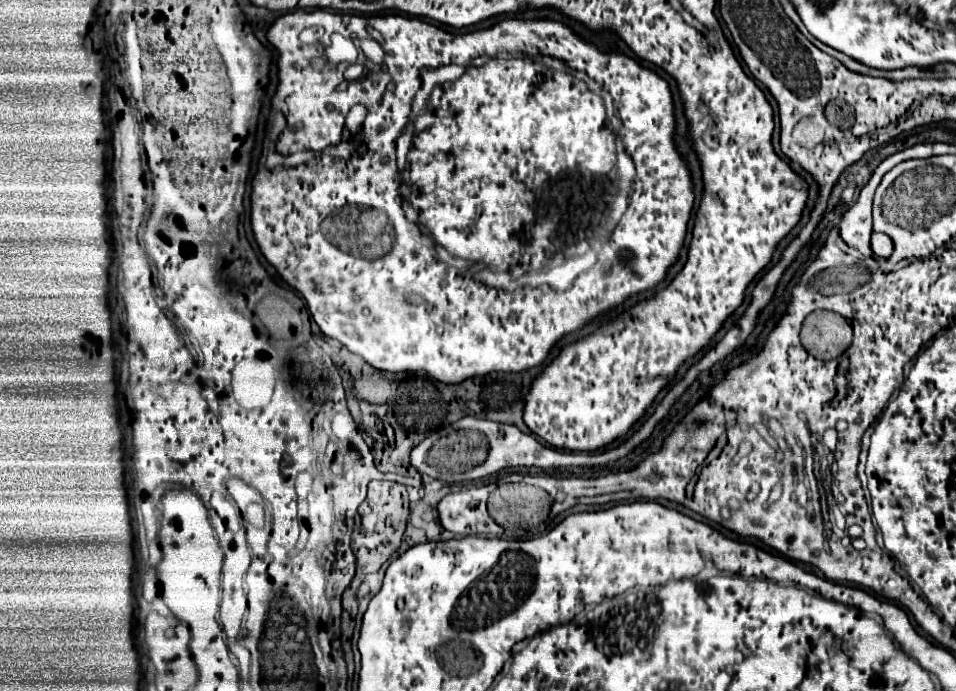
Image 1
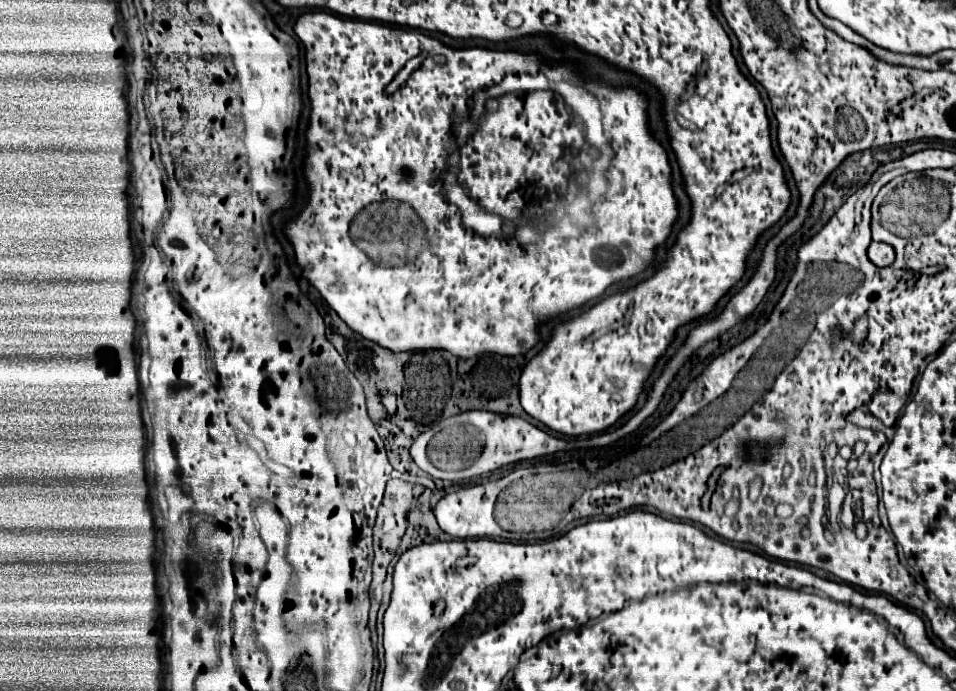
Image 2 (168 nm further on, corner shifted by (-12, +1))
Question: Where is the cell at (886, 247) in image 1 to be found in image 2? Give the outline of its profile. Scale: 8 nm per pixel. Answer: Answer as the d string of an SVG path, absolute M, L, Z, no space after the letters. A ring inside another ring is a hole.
M872 243L872 245L868 247L868 257L870 257L870 261L872 261L874 265L878 265L878 267L888 267L888 265L894 263L896 253L894 253L892 245L888 245L888 243Z

